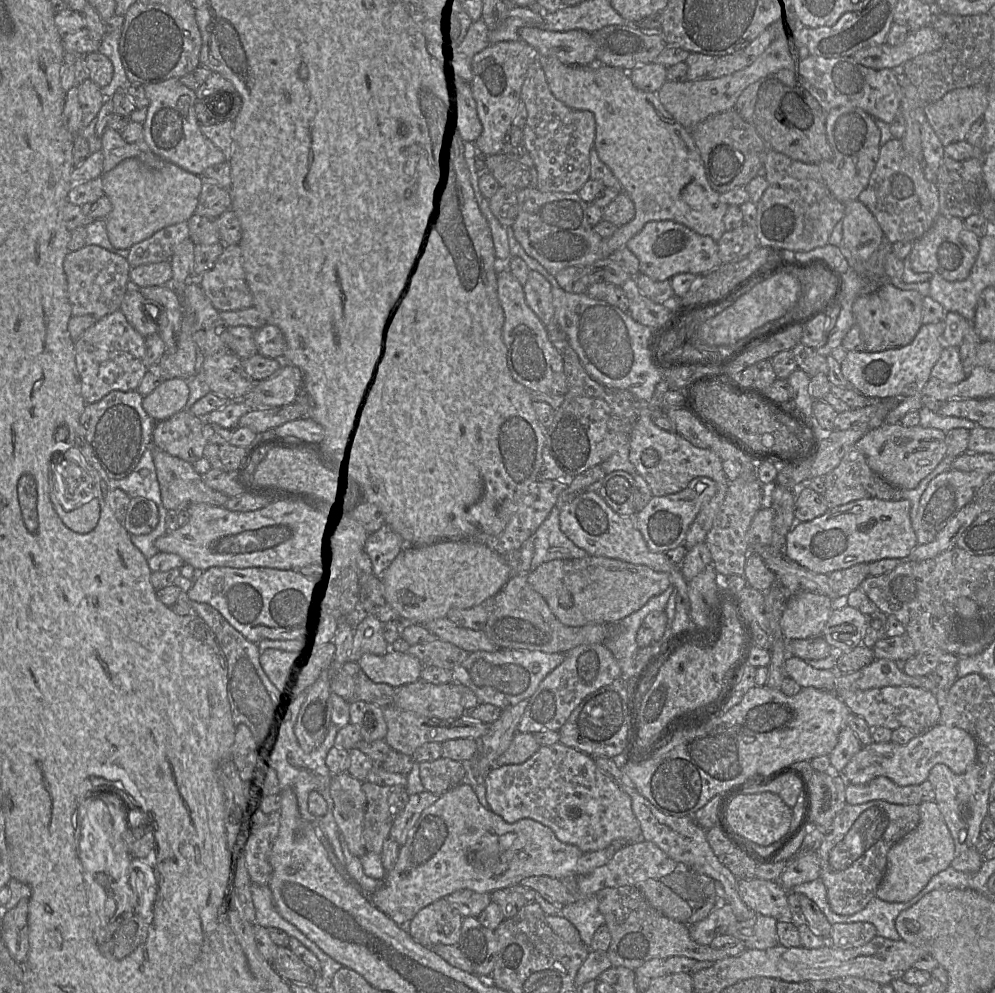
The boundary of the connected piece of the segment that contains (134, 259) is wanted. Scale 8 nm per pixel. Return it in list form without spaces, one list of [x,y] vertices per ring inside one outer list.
[[[188,221],[167,226],[129,249],[131,269],[144,264],[168,261],[176,248],[190,238]]]

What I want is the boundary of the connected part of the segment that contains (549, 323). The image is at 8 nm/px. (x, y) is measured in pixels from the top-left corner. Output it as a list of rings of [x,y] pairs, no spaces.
[[[530,270],[523,286],[527,305],[548,330],[559,329],[555,316],[550,282],[539,272]]]

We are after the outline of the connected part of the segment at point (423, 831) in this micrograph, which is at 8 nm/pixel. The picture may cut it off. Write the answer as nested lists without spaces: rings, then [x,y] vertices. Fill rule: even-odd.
[[[464,781],[444,792],[421,813],[400,847],[395,866],[386,873],[381,887],[370,894],[369,899],[398,926],[406,927],[421,909],[461,889],[492,893],[518,885],[521,880],[533,876],[549,876],[558,880],[578,877],[576,866],[582,855],[583,852],[577,846],[561,842],[549,827],[535,820],[524,818],[508,823],[491,810],[485,809],[473,786]],[[476,851],[484,854],[484,870],[478,870],[468,861],[468,855]]]

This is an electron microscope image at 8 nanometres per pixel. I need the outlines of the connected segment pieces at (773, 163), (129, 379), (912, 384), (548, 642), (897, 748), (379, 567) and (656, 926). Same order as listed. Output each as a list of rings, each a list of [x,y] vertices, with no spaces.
[[[769,149],[765,164],[768,187],[757,205],[757,238],[760,246],[785,252],[807,252],[825,246],[835,225],[845,215],[845,204],[828,189],[822,177],[819,164],[804,163]]]
[[[121,310],[102,317],[86,329],[75,342],[75,361],[85,403],[95,403],[111,391],[137,390],[149,370],[145,364],[145,350],[145,338],[132,327]]]
[[[943,320],[922,324],[913,341],[906,346],[880,352],[869,352],[866,349],[847,352],[840,363],[842,373],[858,393],[872,399],[903,399],[921,395],[945,346],[942,340],[944,328]]]
[[[513,574],[505,586],[494,596],[493,610],[490,613],[484,633],[500,648],[536,650],[545,653],[566,653],[582,644],[603,644],[608,637],[606,624],[587,624],[580,627],[566,626],[553,614],[546,600],[527,581],[526,574]]]
[[[941,724],[915,735],[906,745],[871,743],[863,746],[841,772],[847,784],[865,784],[885,776],[899,786],[918,786],[926,782],[931,769],[937,764],[946,765],[955,774],[963,774],[976,759],[975,740],[964,730]]]
[[[387,524],[370,534],[364,551],[371,559],[373,574],[382,580],[384,570],[390,566],[405,546],[405,540]]]
[[[607,887],[595,894],[600,913],[605,918],[611,943],[607,950],[612,967],[623,966],[635,970],[646,961],[659,958],[665,960],[681,956],[697,961],[716,962],[725,958],[725,953],[710,945],[700,945],[690,936],[689,925],[675,921],[653,908],[638,887]]]

